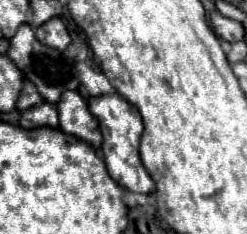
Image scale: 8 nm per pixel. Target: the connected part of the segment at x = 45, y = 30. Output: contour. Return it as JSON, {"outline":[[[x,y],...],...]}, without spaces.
{"outline":[[[53,17],[51,21],[43,23],[39,29],[35,29],[35,35],[39,41],[43,41],[45,45],[55,47],[59,51],[63,51],[71,43],[71,37],[59,17]]]}

